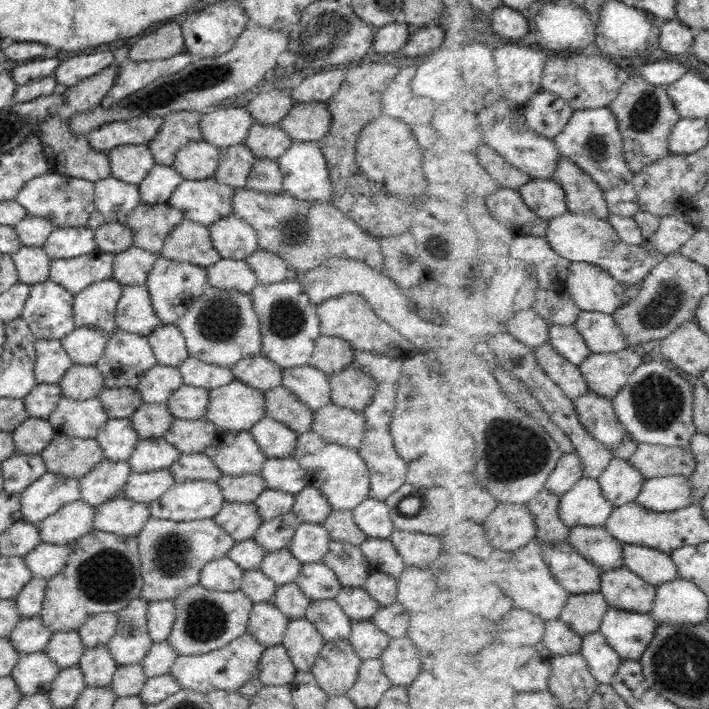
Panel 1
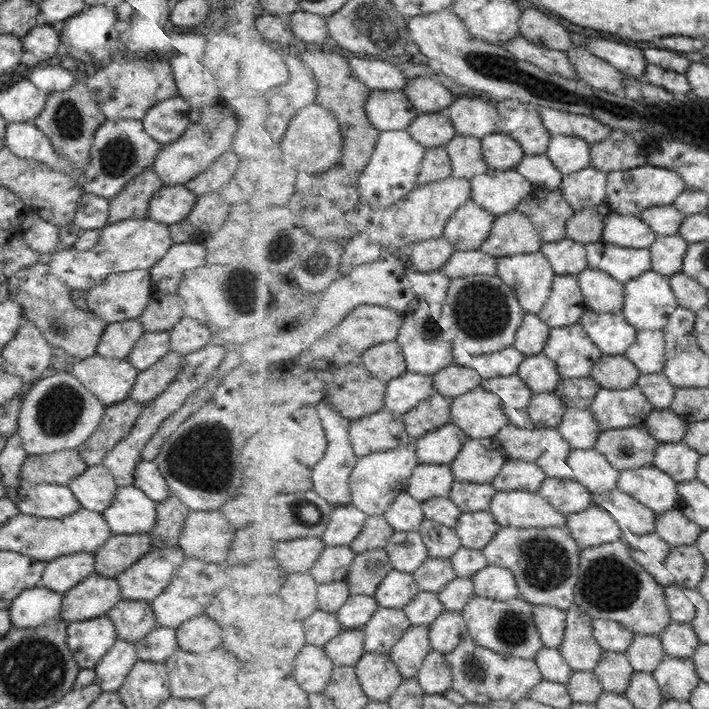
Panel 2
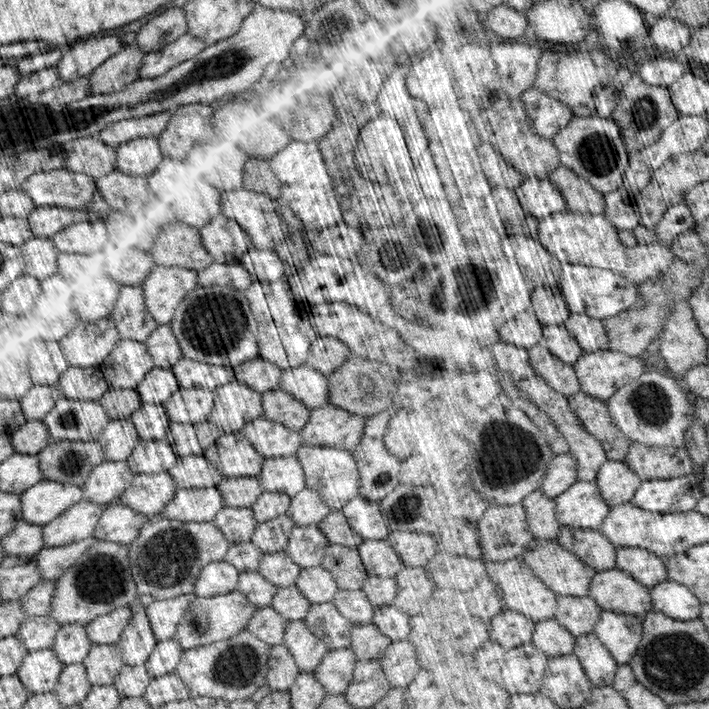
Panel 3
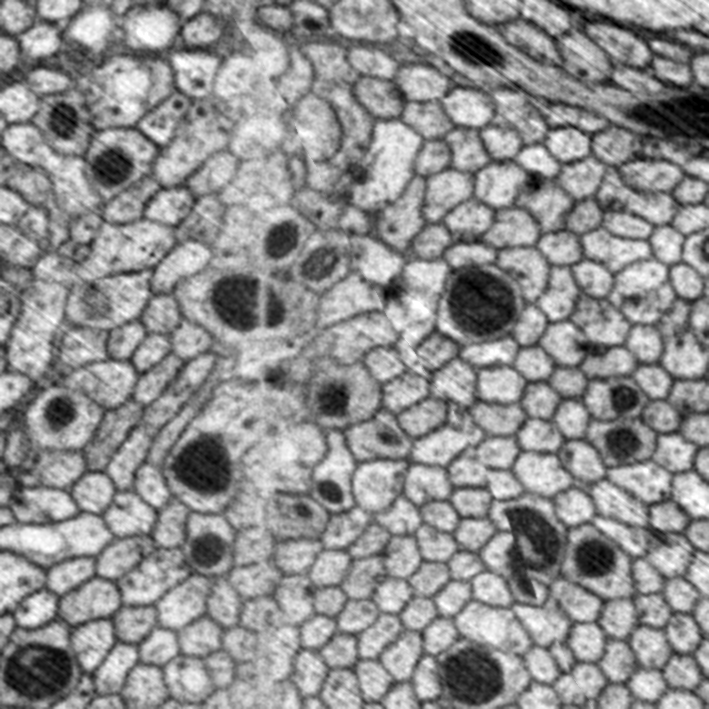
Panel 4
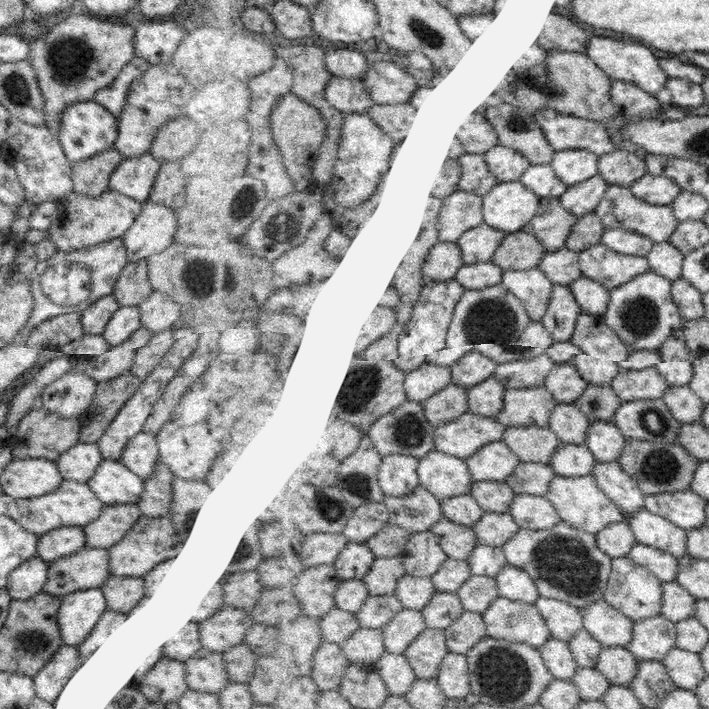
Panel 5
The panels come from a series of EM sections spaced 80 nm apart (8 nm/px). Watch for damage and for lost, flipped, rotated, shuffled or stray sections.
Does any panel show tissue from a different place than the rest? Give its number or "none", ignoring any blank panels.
none

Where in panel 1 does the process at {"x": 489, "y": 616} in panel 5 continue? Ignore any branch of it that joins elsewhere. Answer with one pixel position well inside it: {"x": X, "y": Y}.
{"x": 204, "y": 620}

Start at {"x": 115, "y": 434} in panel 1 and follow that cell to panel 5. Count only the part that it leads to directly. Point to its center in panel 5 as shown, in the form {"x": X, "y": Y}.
{"x": 605, "y": 441}

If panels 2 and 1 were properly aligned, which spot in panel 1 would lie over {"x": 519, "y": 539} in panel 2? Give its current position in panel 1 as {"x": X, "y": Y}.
{"x": 197, "y": 530}

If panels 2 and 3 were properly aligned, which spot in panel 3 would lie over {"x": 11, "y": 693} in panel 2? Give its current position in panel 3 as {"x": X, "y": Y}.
{"x": 699, "y": 689}

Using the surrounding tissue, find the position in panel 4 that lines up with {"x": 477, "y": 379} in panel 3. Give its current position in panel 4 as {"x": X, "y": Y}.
{"x": 233, "y": 389}

